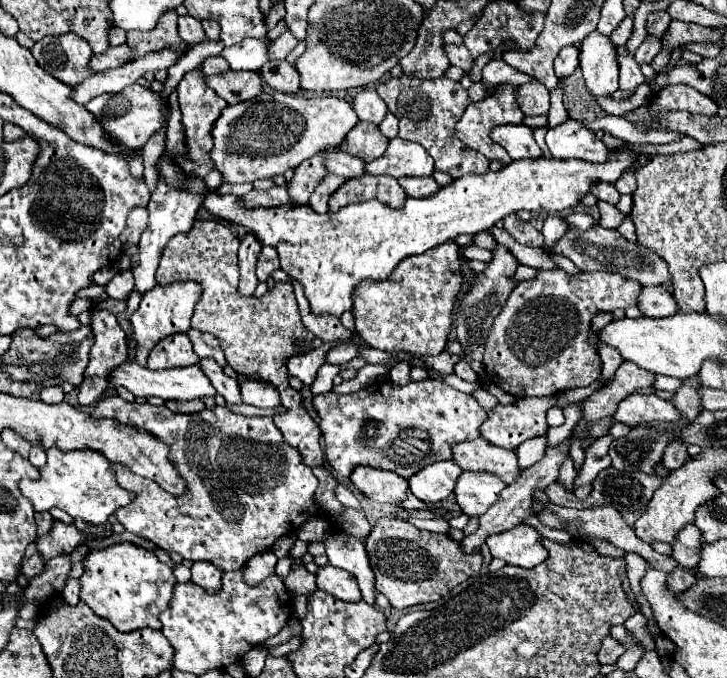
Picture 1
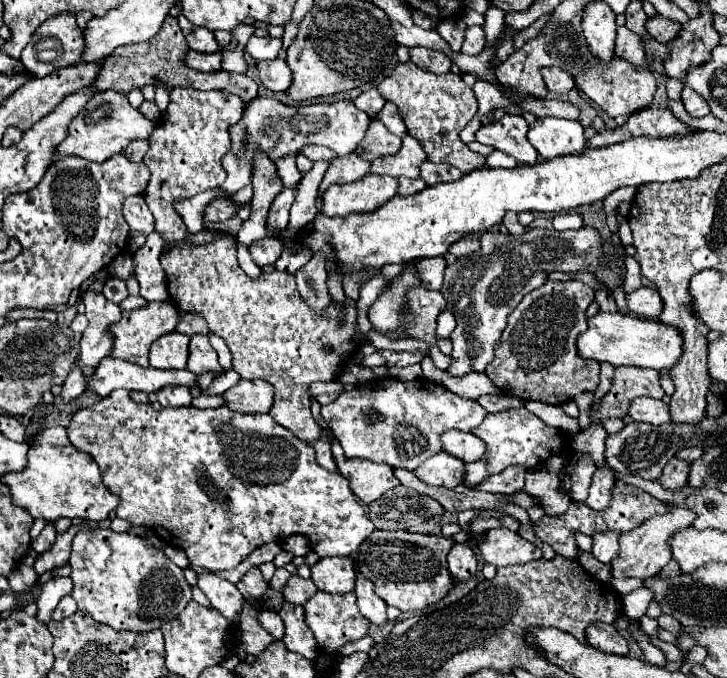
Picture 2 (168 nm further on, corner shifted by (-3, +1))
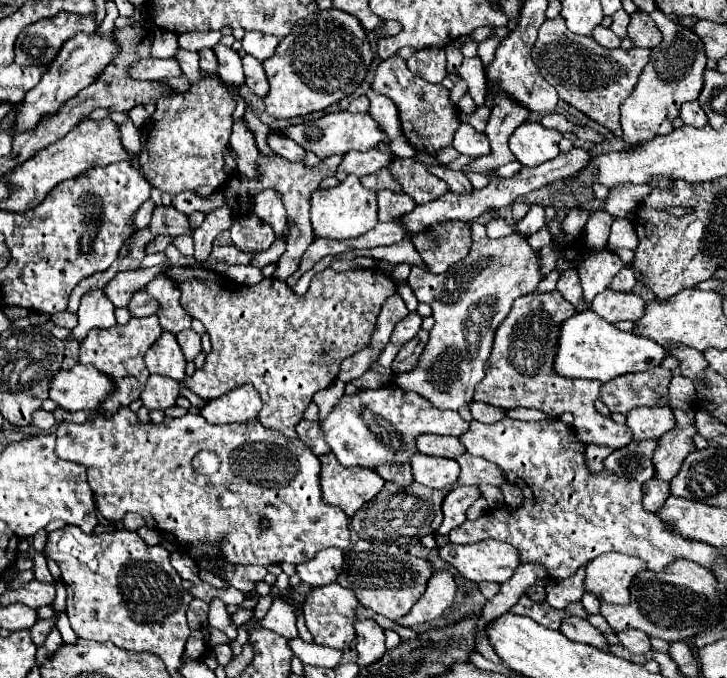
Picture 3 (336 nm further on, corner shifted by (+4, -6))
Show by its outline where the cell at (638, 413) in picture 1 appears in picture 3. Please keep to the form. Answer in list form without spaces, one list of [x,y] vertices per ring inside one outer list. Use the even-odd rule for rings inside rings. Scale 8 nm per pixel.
[[[637,407],[627,413],[627,427],[633,431],[633,441],[659,439],[675,427],[675,415],[669,407]]]

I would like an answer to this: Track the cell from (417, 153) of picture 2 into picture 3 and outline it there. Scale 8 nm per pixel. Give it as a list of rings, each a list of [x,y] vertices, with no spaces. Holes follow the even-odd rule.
[[[383,169],[379,175],[365,175],[361,177],[361,185],[371,189],[371,191],[381,191],[381,189],[389,189],[389,191],[401,191],[401,185],[391,177],[391,173],[387,169]]]

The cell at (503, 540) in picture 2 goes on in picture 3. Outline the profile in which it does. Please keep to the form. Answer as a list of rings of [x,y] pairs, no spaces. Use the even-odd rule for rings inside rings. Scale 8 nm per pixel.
[[[491,539],[469,545],[447,543],[439,549],[439,557],[473,583],[503,583],[519,567],[519,553],[515,547]]]

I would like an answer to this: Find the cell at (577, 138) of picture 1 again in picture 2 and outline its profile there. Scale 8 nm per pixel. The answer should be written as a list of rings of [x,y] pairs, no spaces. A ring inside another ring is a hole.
[[[538,118],[528,130],[530,144],[538,150],[540,158],[554,158],[562,154],[582,154],[588,138],[578,120],[566,118]]]

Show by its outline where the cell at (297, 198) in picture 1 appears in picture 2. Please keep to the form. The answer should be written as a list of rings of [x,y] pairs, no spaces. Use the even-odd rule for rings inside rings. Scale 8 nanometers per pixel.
[[[298,186],[292,188],[284,188],[278,198],[272,202],[270,206],[270,214],[268,214],[268,234],[274,236],[278,230],[284,230],[288,224],[288,216],[290,216],[290,206],[296,200],[296,192]]]

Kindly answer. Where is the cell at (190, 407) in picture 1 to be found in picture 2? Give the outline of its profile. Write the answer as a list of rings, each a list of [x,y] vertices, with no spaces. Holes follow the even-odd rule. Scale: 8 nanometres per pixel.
[[[166,386],[156,396],[158,396],[158,402],[162,404],[162,408],[192,406],[192,394],[190,394],[190,388],[186,388],[186,386]]]

